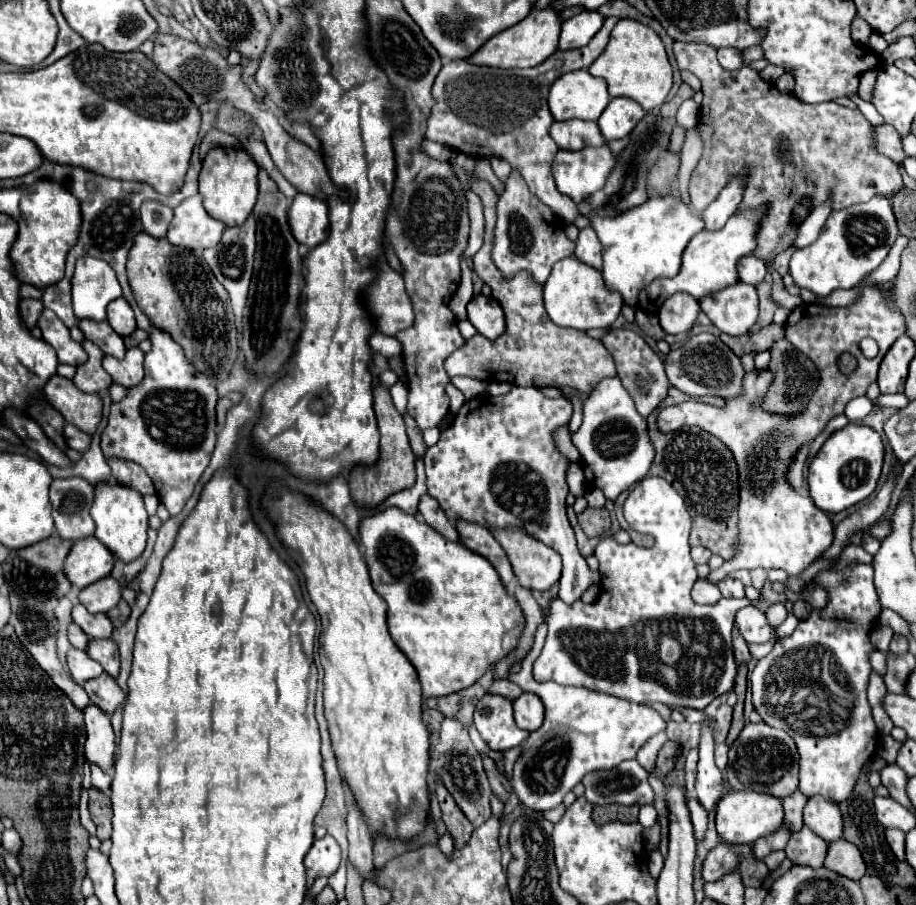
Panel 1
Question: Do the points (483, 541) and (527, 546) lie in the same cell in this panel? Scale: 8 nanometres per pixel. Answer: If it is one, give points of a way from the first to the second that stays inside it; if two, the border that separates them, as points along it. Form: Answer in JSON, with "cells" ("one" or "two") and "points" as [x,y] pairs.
{"cells":"two","points":[[491,530],[493,537],[497,538],[497,541],[503,547],[511,562],[516,577],[515,583]]}

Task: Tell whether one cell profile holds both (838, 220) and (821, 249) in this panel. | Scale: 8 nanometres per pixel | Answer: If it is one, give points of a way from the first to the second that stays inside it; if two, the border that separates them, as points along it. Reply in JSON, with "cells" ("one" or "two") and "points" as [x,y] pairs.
{"cells":"one","points":[[821,248]]}

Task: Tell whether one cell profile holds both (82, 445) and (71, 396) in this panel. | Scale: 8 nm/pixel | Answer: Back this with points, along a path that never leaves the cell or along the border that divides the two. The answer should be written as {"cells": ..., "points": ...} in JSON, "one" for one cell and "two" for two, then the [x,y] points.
{"cells":"two","points":[[66,423],[72,423],[73,425],[75,425],[75,427],[82,429],[85,433],[88,433],[92,436]]}

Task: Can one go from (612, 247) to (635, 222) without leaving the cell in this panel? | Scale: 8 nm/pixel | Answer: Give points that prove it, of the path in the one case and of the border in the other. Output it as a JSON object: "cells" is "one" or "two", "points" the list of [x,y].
{"cells":"one","points":[[614,249],[638,236]]}

